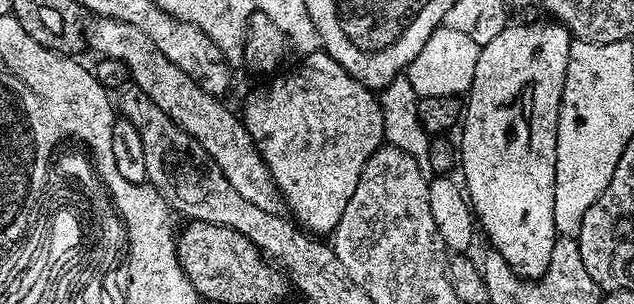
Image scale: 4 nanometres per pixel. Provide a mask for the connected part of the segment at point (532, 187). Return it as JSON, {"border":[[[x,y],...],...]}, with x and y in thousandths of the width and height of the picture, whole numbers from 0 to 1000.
{"border":[[[875,66],[864,72],[833,72],[828,86],[804,79],[773,145],[756,155],[748,211],[748,263],[735,313],[735,345],[730,352],[729,424],[722,457],[722,546],[732,556],[730,622],[743,674],[743,694],[749,707],[749,727],[756,753],[763,753],[763,770],[771,783],[774,819],[798,855],[798,868],[808,875],[808,891],[823,914],[844,921],[861,895],[868,868],[868,829],[874,829],[874,803],[879,789],[877,740],[874,737],[874,579],[877,576],[877,438],[880,434],[880,382],[883,378],[883,332],[890,313],[890,266],[893,263],[893,211],[899,197],[899,158],[905,135],[896,95],[885,86]]]}

